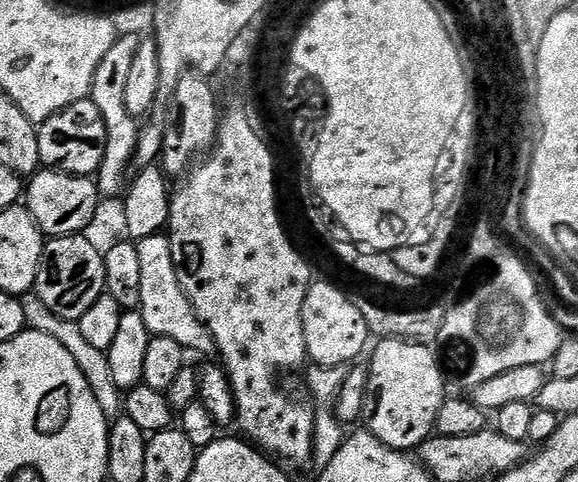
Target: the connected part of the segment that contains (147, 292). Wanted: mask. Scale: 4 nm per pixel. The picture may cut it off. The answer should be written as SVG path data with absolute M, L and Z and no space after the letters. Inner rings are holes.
M168 235L148 236L136 241L136 246L139 250L139 263L142 268L142 293L139 311L150 335L152 337L172 338L190 353L202 352L205 358L212 357L209 355L214 355L215 352L213 335L209 333L209 329L195 314L195 310L179 282L175 262L171 258Z

